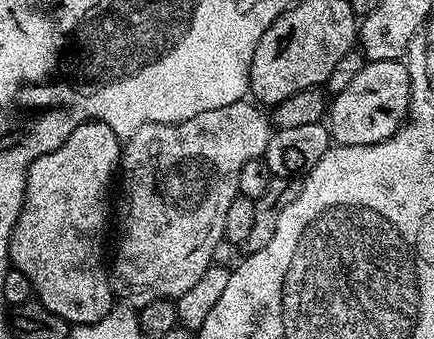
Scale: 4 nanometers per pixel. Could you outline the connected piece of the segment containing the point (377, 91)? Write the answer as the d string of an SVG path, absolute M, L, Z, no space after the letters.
M371 60L333 97L328 127L335 145L379 144L398 133L410 115L410 70L402 60Z

